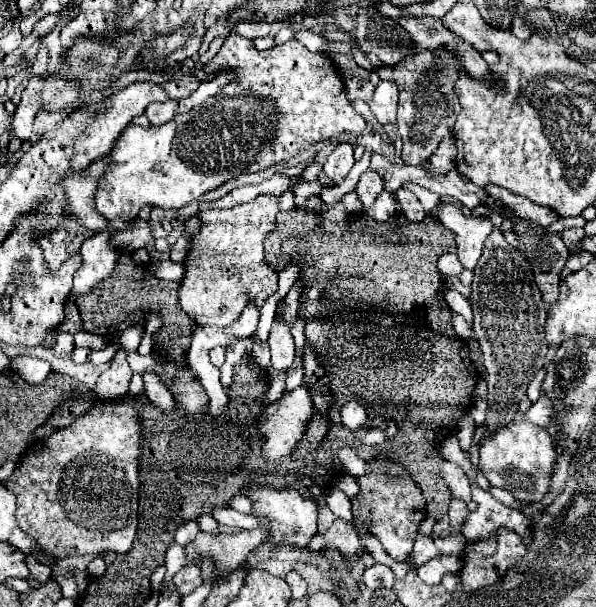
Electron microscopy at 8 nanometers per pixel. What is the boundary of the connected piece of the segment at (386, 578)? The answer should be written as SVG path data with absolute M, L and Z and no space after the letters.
M374 564L372 568L368 568L368 570L364 572L364 584L366 584L366 588L370 588L370 590L392 588L392 586L394 586L394 580L396 580L394 572L392 572L388 566L384 566L384 564Z

